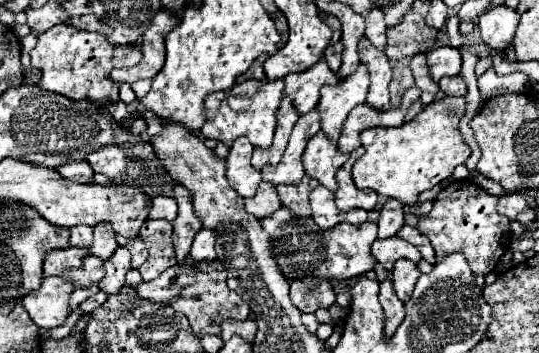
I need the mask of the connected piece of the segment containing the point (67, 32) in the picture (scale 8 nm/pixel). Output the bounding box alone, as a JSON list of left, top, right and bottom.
[31,23,141,105]

